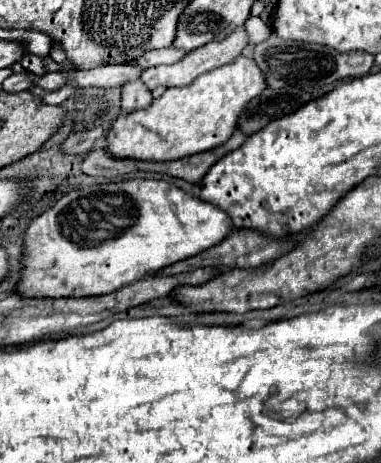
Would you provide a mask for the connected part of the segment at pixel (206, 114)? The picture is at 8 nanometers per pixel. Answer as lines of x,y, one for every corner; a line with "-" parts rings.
240,56
232,64
216,68
198,76
190,86
166,88
166,92
152,100
148,108
130,114
120,112
106,132
106,150
114,158
134,158
168,162
180,160
198,152
212,150
224,144
236,130
236,120
246,102
266,88
264,74
250,56

